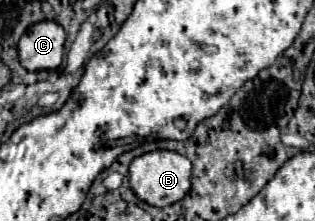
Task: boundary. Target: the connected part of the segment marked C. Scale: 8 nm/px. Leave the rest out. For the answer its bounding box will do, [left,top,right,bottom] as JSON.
[18,21,66,71]

